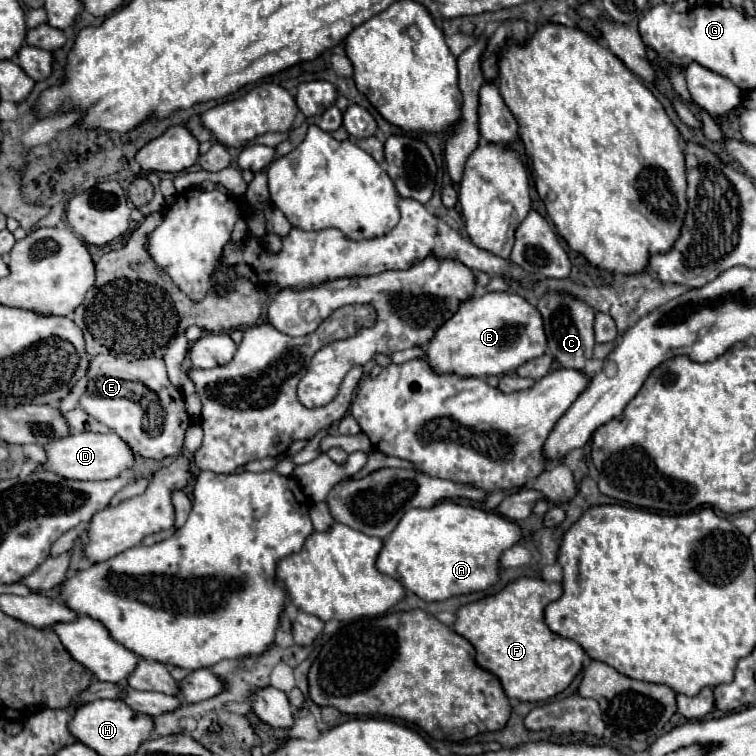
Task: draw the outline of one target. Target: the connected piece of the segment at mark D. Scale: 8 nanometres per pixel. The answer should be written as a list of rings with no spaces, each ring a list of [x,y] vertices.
[[[76,432],[68,438],[60,438],[44,446],[48,460],[42,464],[44,470],[56,472],[70,480],[110,480],[120,472],[128,470],[134,464],[134,452],[118,434],[92,434],[92,432]]]

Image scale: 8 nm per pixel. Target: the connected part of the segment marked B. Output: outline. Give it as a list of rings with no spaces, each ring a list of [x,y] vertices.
[[[488,292],[482,298],[470,298],[468,302],[464,302],[458,308],[458,312],[442,328],[436,330],[436,336],[424,350],[426,350],[426,360],[440,374],[454,372],[460,376],[486,378],[490,374],[500,376],[506,372],[514,372],[524,362],[542,356],[546,352],[546,334],[544,334],[542,316],[538,314],[536,306],[528,304],[522,296],[514,292]]]

